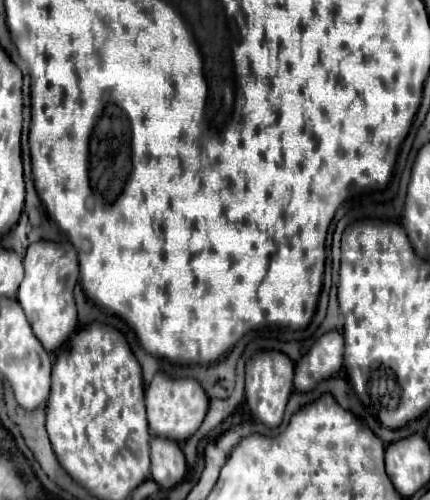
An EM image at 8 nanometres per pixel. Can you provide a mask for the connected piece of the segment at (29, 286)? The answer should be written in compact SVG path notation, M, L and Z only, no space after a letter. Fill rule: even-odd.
M41 240L27 248L23 266L25 266L25 278L19 286L17 302L21 304L29 324L31 324L35 336L41 340L43 348L47 352L55 352L77 330L77 308L75 308L75 300L73 300L73 288L75 288L77 276L79 276L77 252L71 250L71 256L67 256L67 250L63 250L61 244Z

